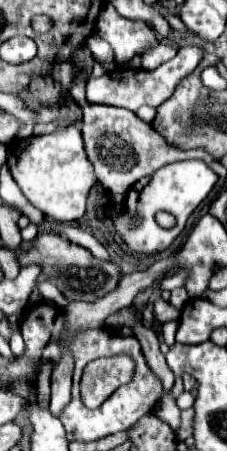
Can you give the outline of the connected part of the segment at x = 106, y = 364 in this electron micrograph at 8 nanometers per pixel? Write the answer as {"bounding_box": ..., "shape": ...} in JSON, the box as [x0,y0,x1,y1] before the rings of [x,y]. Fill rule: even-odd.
{"bounding_box":[81,358,133,408],"shape":[[[101,358],[85,366],[81,378],[81,400],[89,408],[97,408],[107,400],[119,386],[127,384],[133,376],[131,358]]]}

